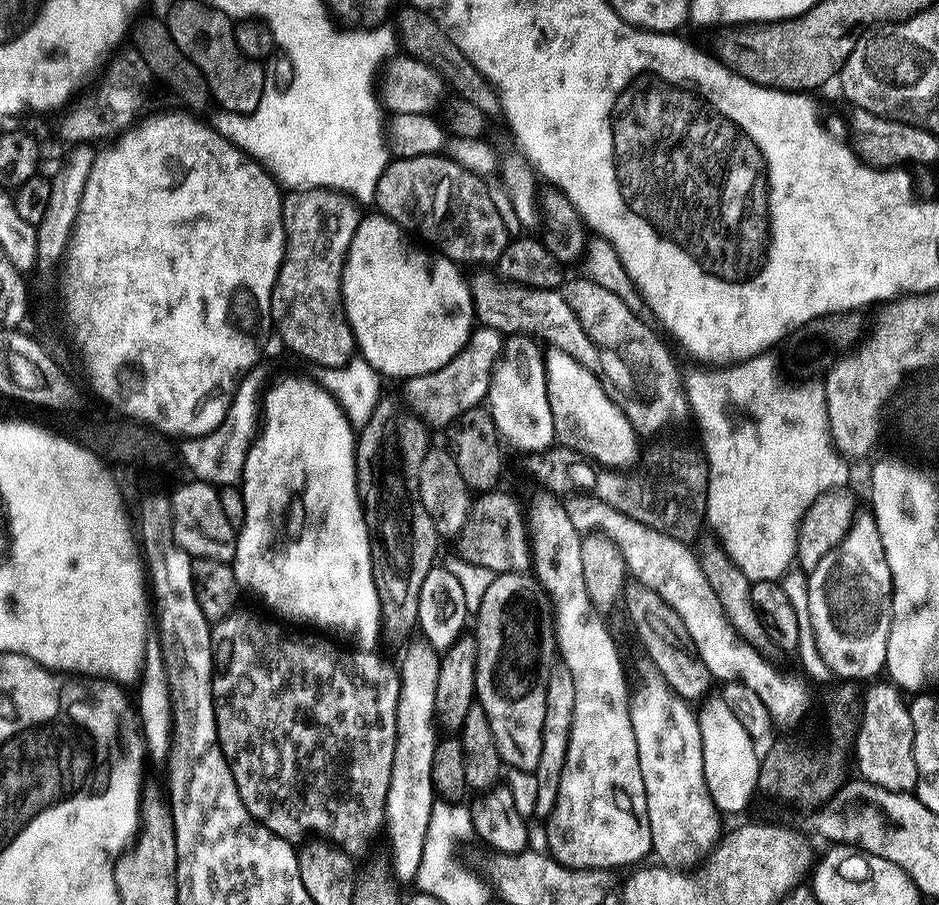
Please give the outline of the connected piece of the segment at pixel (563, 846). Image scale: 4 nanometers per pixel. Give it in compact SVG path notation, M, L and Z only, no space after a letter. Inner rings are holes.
M617 647L613 652L572 652L562 661L563 664L568 667L570 674L574 678L574 722L570 726L570 742L568 743L568 749L566 750L566 762L564 763L564 769L560 775L560 781L556 787L556 807L552 809L552 815L547 817L546 824L548 824L548 848L547 851L550 853L553 860L557 860L560 864L568 869L575 870L605 870L604 868L624 868L627 864L636 864L644 855L651 853L653 851L652 838L651 838L651 824L650 818L647 812L647 796L646 796L646 786L643 785L642 769L639 765L639 750L638 742L636 741L637 725L634 723L634 717L629 708L630 699L630 684L626 679L626 672L624 676L624 664L620 659L622 658L622 652L619 647Z

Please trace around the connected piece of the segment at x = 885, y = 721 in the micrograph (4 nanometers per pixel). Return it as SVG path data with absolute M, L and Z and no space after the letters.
M891 682L874 685L865 698L863 695L862 719L854 742L854 760L860 763L859 775L893 793L911 793L916 786L912 713L903 698L901 689Z

